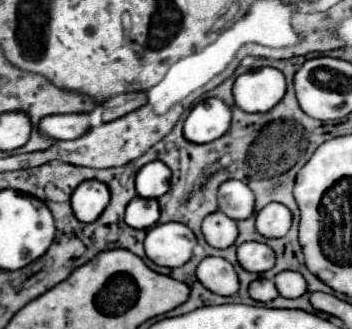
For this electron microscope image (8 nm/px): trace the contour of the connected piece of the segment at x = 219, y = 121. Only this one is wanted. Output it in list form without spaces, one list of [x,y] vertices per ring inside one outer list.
[[[202,100],[190,110],[188,118],[184,120],[184,136],[196,144],[212,142],[230,128],[230,116],[232,112],[222,100]]]

